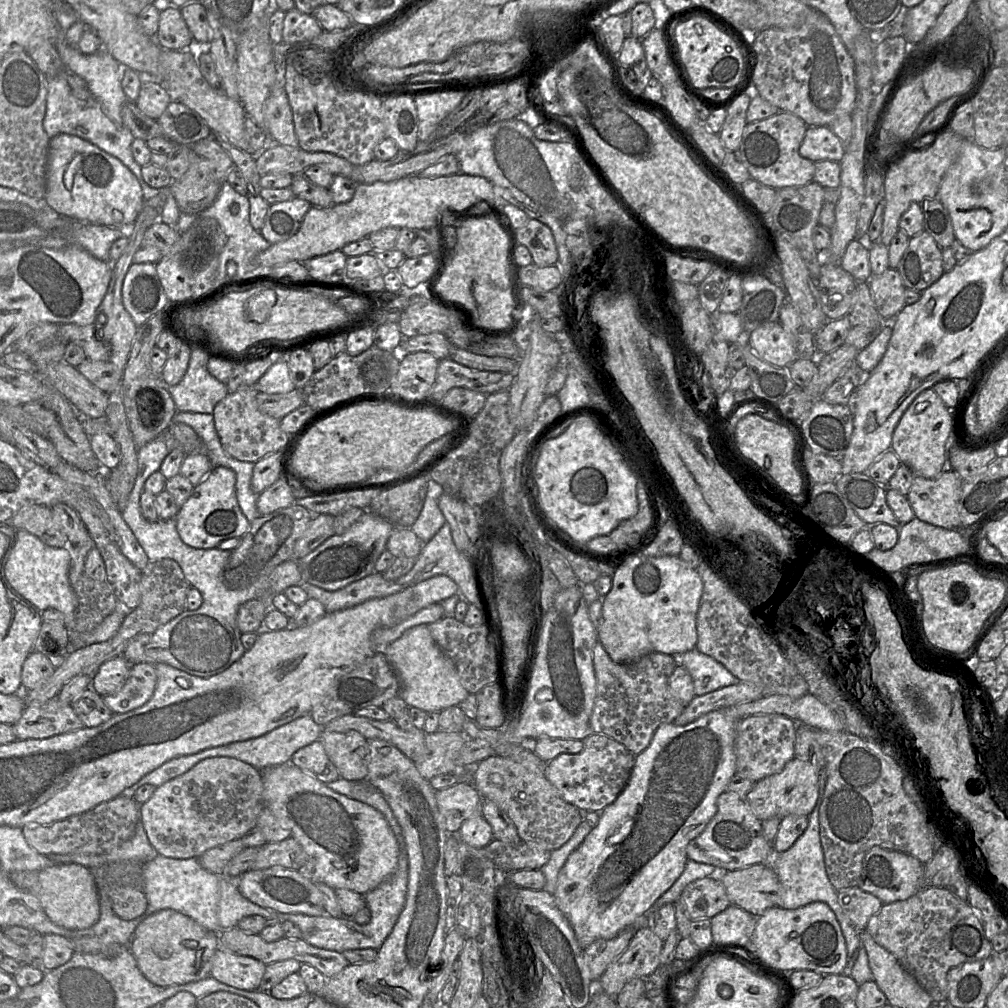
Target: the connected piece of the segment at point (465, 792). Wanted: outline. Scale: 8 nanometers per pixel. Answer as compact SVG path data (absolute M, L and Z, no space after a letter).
M459 782L436 791L435 796L449 834L458 834L467 819L482 816L482 796L472 783Z

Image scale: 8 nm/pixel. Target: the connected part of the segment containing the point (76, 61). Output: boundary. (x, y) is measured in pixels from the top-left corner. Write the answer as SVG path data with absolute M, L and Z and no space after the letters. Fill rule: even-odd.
M78 19L66 32L62 32L56 23L54 47L63 61L65 69L56 77L46 77L47 99L43 128L50 140L58 134L74 135L119 159L138 179L144 201L158 194L165 195L166 201L160 214L160 222L175 226L181 212L170 189L149 186L142 177L141 166L137 164L132 155L131 144L134 137L124 125L121 117L121 108L128 101L120 82L123 67L105 50L85 55L77 49L76 45L86 27L85 23ZM66 68L86 81L91 92L89 99L80 100L73 95L67 82Z

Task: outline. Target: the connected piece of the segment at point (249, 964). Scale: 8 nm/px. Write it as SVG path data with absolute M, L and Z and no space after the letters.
M219 948L213 956L211 977L229 986L256 991L266 969L263 962Z

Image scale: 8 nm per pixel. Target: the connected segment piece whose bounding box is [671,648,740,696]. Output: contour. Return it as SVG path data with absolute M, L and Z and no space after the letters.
M696 648L682 655L671 656L676 658L676 666L684 666L690 673L696 696L702 696L740 682L721 663L699 652Z

